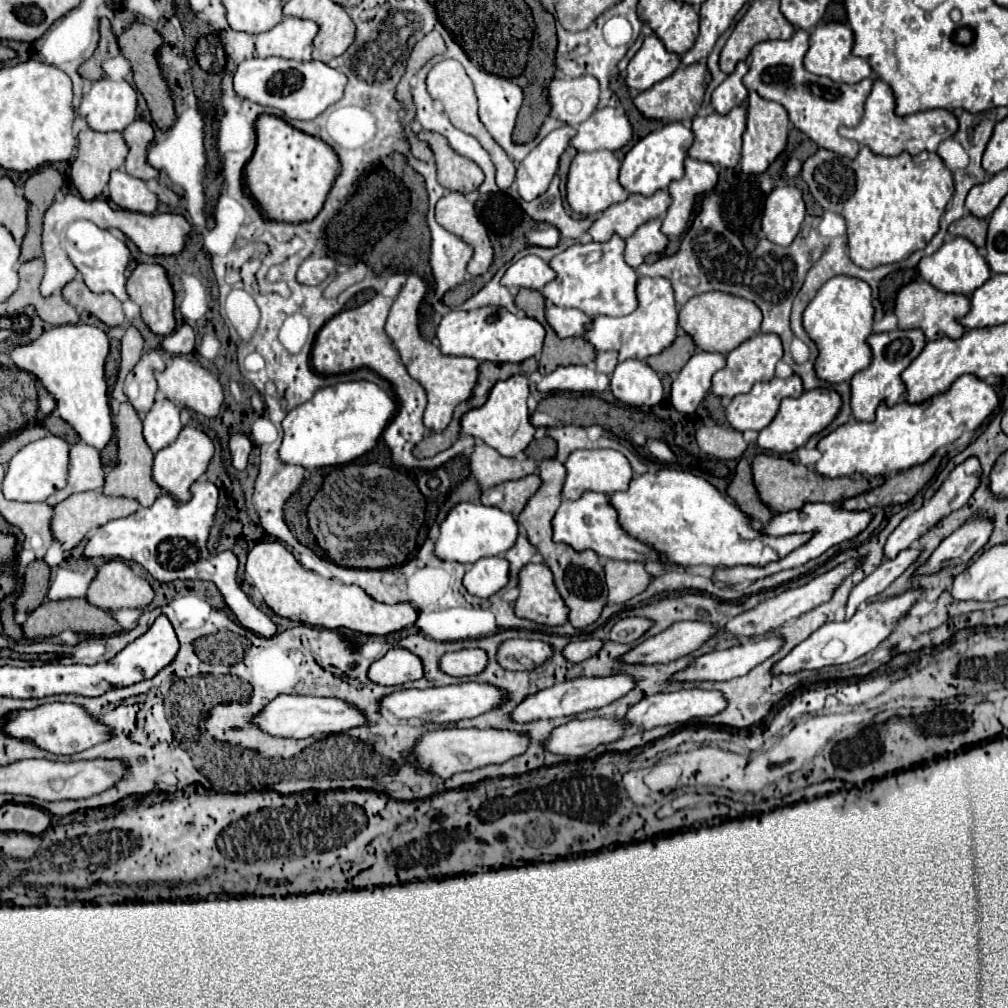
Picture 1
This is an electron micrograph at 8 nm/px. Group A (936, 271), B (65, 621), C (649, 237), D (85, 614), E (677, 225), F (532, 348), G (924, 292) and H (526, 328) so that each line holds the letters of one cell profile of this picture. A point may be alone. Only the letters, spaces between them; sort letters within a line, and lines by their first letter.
A
B D
C
E
F H
G

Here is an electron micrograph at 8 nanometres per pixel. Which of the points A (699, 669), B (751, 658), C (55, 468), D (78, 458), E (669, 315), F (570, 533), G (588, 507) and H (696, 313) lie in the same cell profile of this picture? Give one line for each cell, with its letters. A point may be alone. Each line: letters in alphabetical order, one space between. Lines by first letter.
A B
C
D
E
F G
H

